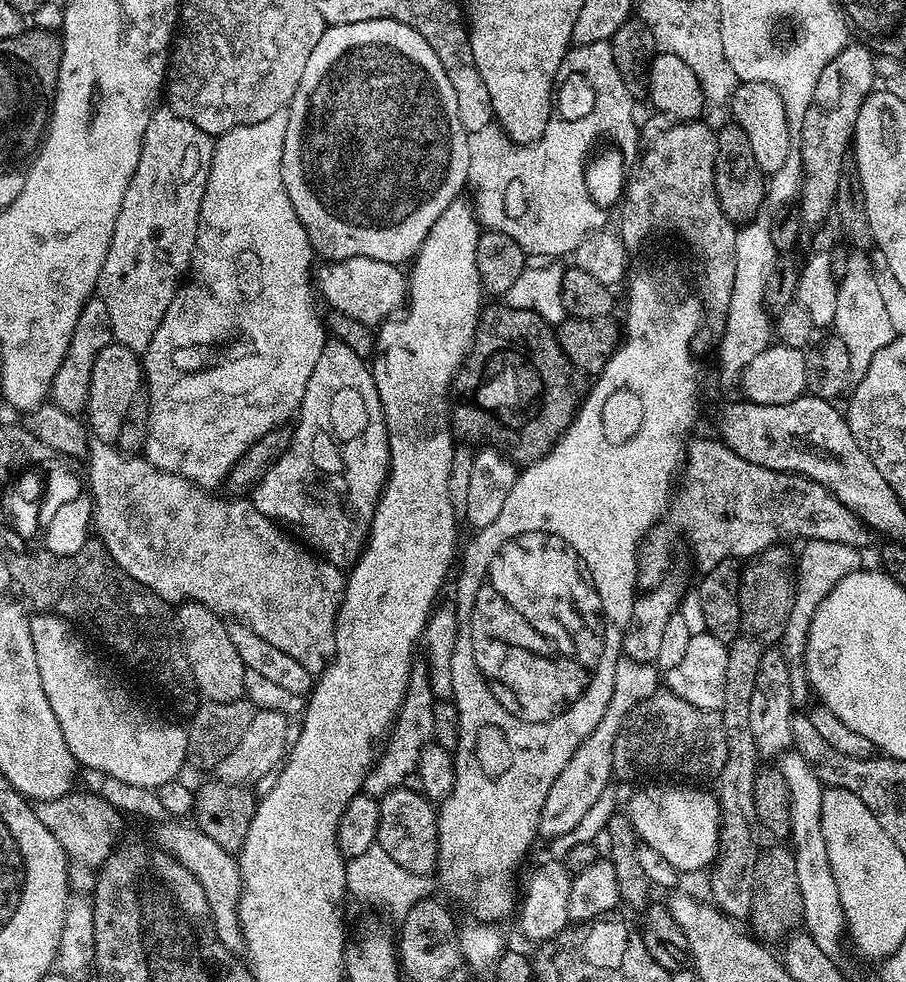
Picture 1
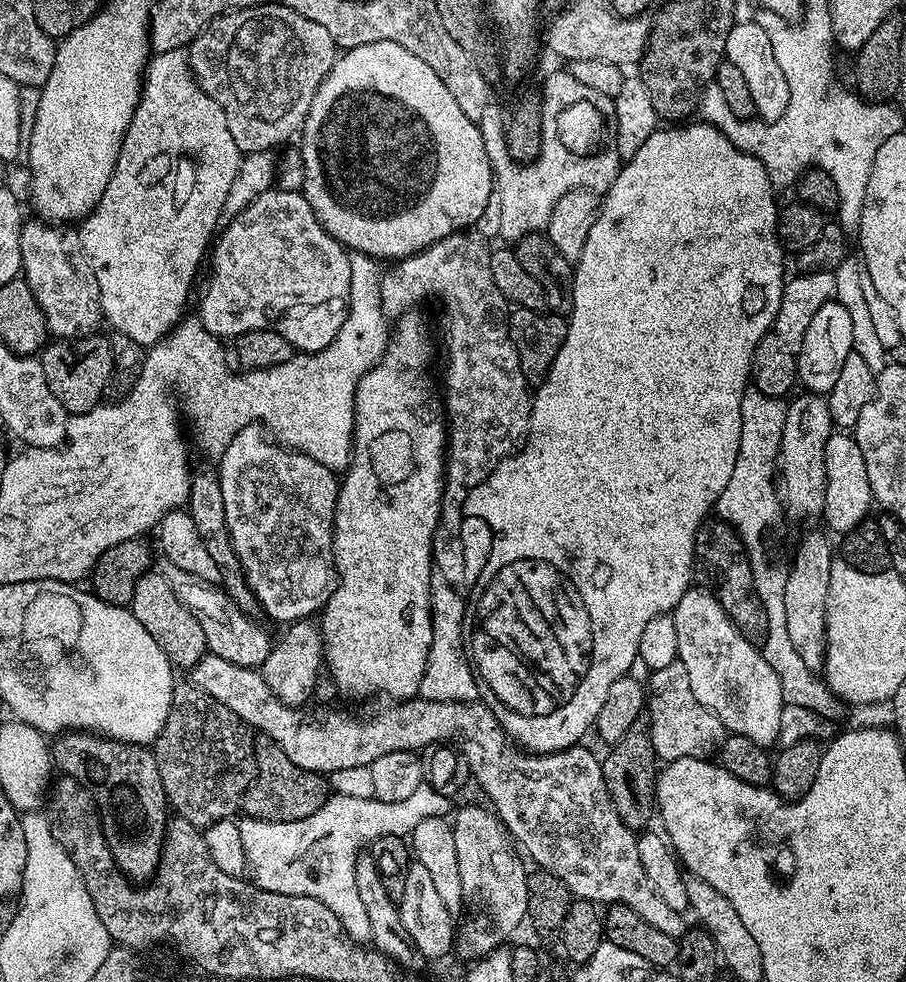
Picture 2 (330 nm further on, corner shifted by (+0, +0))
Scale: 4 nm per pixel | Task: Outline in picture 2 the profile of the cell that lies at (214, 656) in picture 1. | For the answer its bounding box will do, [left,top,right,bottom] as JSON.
[130,570,208,670]

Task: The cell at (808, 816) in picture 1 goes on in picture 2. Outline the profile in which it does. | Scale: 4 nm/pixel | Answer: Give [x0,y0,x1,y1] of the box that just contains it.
[670,586,785,746]

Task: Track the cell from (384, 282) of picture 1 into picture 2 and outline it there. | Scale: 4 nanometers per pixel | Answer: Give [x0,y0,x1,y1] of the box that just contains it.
[198,186,350,354]

